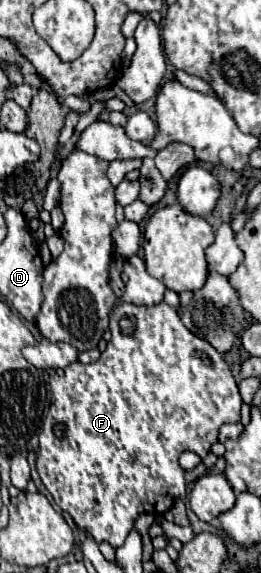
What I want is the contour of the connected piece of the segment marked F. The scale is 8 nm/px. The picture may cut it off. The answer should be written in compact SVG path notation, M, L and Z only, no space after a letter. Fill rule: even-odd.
M124 302L116 306L110 316L110 332L112 338L108 348L96 362L72 362L72 366L64 368L62 376L50 376L48 384L54 402L40 430L36 468L54 502L74 518L80 530L90 532L96 542L106 540L118 548L124 544L124 538L132 530L138 514L168 512L174 500L184 498L188 494L188 486L206 474L206 466L202 462L196 470L186 472L178 464L178 458L182 452L190 450L204 460L210 446L218 440L220 426L240 420L242 398L224 358L212 344L196 338L196 334L180 322L178 312L166 302L156 306L136 306ZM122 316L134 318L132 334L122 334L118 324ZM194 350L206 352L214 366L206 366L202 358L192 354ZM56 422L66 424L64 438L54 436L52 428Z

